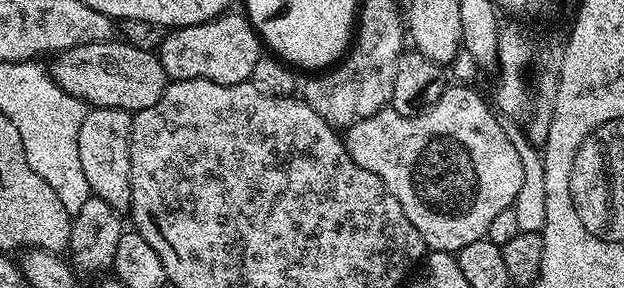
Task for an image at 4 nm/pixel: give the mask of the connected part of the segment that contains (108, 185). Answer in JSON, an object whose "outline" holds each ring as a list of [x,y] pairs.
{"outline":[[[103,107],[90,108],[79,129],[79,158],[90,185],[92,196],[103,199],[111,208],[118,211],[129,209],[131,203],[131,131],[133,114],[128,109]]]}

